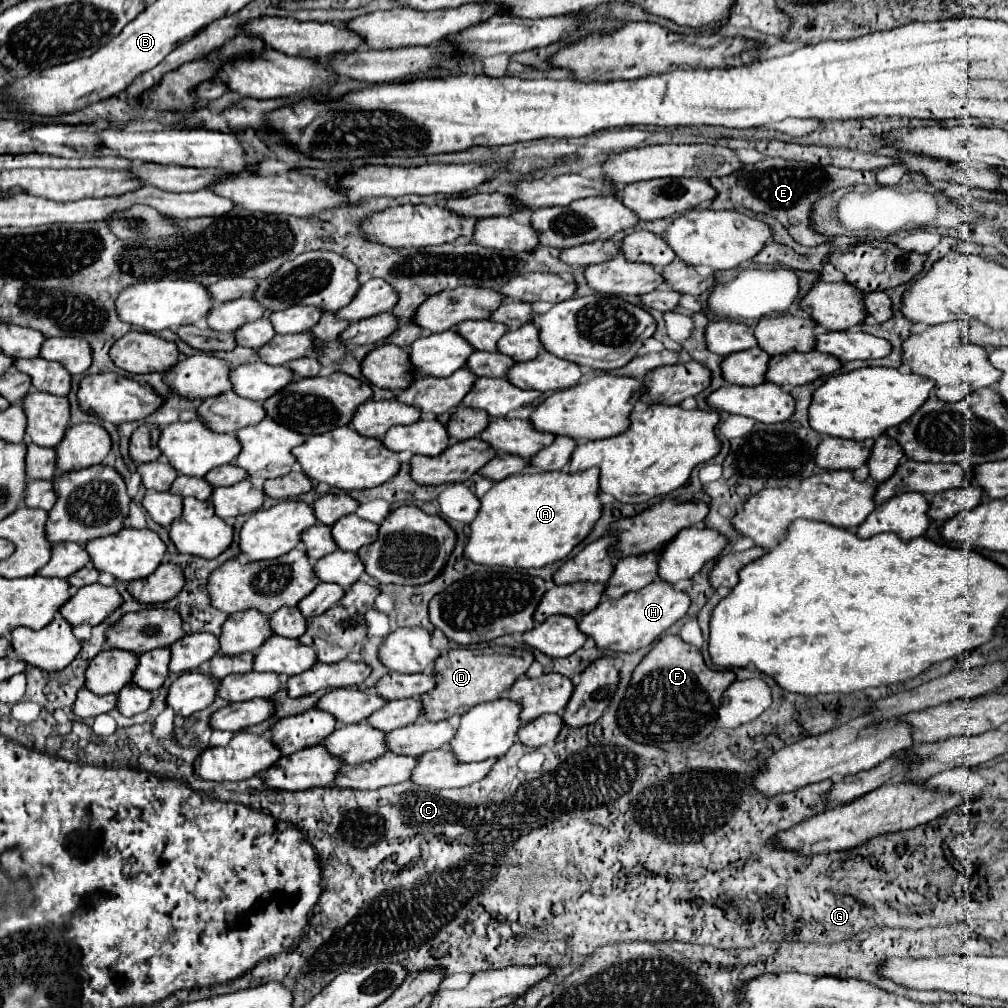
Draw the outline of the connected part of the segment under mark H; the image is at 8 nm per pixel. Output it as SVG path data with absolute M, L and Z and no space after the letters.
M654 580L642 590L628 592L618 600L606 598L592 612L584 614L578 622L580 632L594 640L598 650L610 652L634 652L638 648L650 646L658 636L662 636L678 618L682 618L690 608L690 598L684 592L676 592L664 580Z

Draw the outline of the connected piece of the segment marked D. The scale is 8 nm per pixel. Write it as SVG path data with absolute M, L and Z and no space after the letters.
M506 646L494 648L454 648L446 654L440 654L434 660L436 688L428 694L422 694L422 718L430 722L446 720L450 716L460 716L466 708L472 708L480 702L496 700L522 676L528 666L534 662L534 656L528 650L512 650Z

